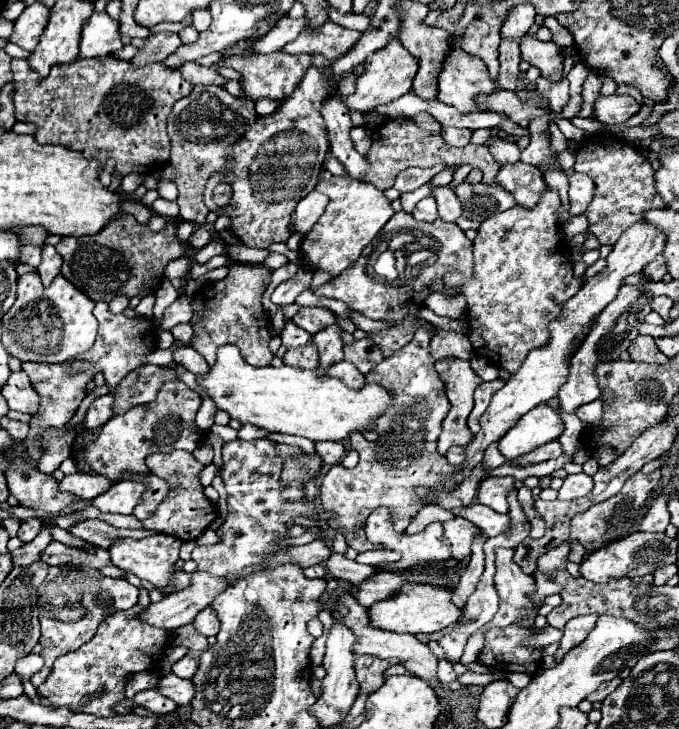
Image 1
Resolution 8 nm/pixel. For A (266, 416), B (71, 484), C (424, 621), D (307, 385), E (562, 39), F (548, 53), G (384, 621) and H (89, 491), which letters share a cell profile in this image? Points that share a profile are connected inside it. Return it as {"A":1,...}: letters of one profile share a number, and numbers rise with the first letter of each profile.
{"A":1,"B":2,"C":3,"D":1,"E":4,"F":5,"G":3,"H":2}

